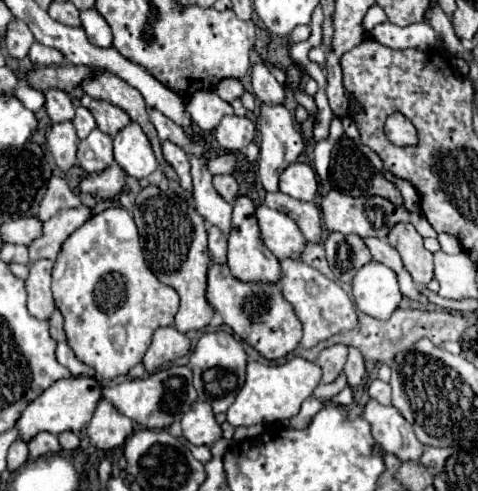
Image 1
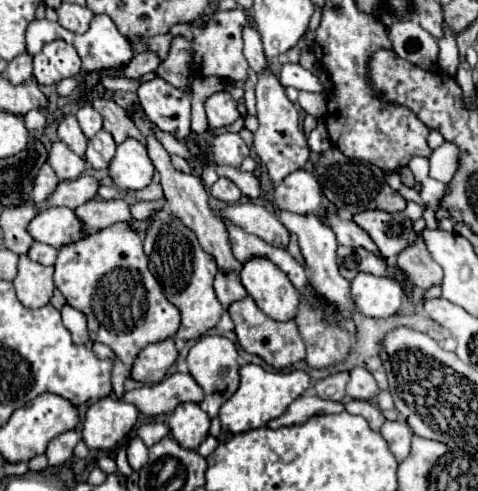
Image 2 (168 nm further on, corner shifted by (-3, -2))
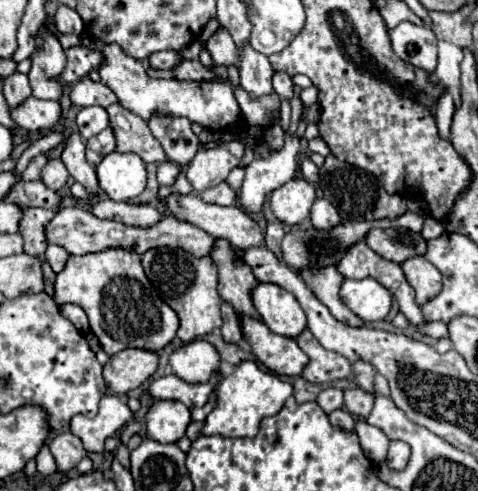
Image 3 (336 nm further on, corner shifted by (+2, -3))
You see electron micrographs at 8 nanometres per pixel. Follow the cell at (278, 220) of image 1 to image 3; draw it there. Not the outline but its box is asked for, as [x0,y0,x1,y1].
[166,194,264,248]

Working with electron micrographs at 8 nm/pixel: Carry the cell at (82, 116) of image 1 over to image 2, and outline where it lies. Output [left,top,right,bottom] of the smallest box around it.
[77,105,103,137]

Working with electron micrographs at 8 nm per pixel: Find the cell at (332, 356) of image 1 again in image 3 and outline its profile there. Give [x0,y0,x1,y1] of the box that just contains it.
[316,388,344,412]

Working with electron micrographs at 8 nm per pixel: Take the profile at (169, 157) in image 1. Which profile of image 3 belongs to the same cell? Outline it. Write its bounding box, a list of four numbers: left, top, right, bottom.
[158,160,180,186]

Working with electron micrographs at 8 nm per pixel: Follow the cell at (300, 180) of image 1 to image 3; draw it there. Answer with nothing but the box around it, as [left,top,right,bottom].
[270,178,314,226]

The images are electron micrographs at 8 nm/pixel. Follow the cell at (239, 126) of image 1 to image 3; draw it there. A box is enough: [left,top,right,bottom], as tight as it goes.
[186,144,240,192]

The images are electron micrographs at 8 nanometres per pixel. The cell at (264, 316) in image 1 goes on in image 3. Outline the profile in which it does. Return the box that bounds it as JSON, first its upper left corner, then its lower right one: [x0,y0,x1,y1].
[242,316,308,376]

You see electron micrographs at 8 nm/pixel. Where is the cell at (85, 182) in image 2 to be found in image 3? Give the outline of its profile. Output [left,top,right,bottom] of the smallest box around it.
[4,182,62,210]

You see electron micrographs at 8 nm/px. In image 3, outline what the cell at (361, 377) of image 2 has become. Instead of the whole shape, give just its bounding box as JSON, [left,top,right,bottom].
[344,388,374,418]

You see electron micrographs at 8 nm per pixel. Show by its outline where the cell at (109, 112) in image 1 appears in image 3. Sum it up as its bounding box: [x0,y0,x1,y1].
[106,104,166,162]

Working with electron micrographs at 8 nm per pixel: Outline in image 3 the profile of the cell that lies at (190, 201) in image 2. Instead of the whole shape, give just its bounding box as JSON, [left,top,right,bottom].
[210,238,258,318]

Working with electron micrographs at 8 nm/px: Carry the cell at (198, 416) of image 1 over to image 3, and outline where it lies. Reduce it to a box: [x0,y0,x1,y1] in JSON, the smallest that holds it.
[146,400,190,442]

